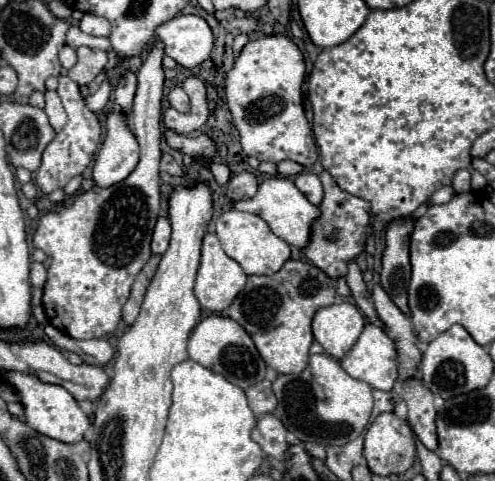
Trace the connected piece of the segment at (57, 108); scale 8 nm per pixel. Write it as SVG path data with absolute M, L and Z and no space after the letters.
M46 90L46 106L44 106L44 112L48 114L50 118L50 124L56 132L60 132L68 120L66 112L64 112L64 106L60 102L60 96L54 92L54 90Z

